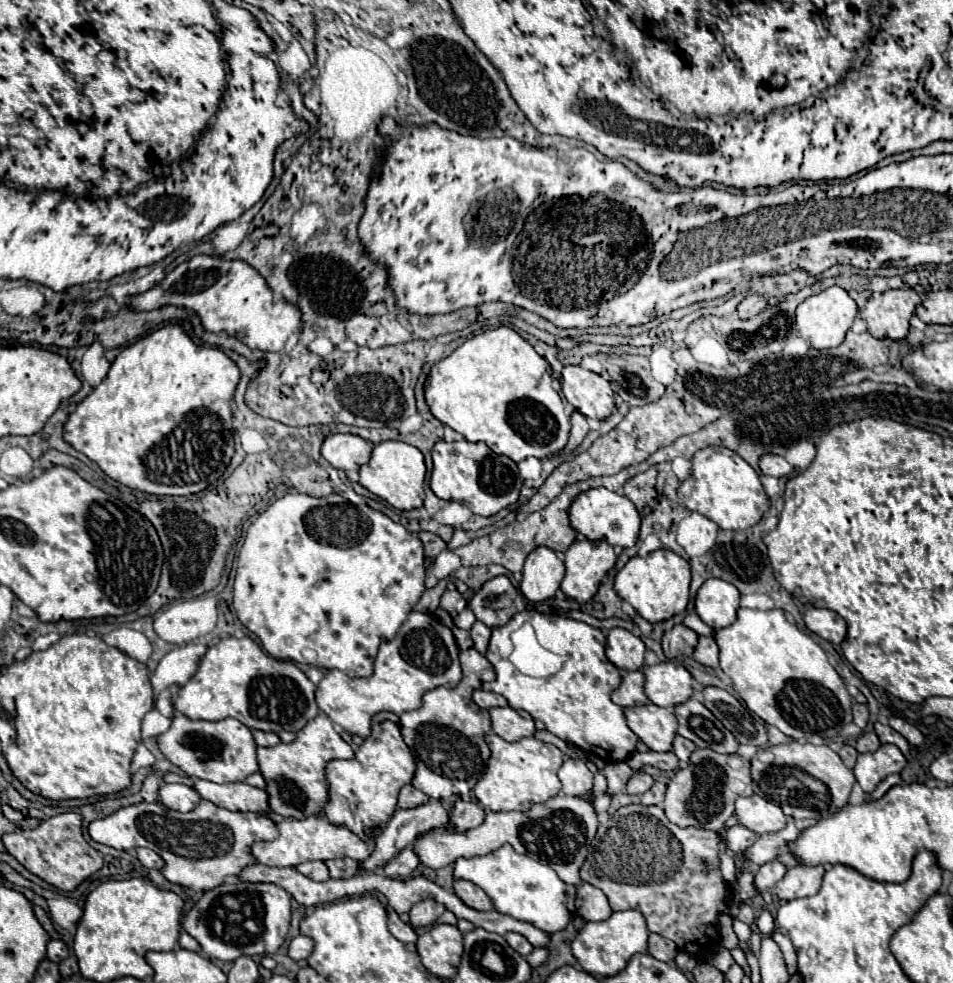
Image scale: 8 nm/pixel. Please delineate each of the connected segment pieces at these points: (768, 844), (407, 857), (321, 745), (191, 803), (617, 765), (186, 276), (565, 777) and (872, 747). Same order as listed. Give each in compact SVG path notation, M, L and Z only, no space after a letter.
M789 821L783 831L759 835L755 845L747 851L749 853L749 861L755 863L755 865L763 865L767 861L777 859L779 851L787 849L787 845L791 845L799 835L801 835L801 829L795 825L795 821Z
M405 847L403 851L399 851L399 853L383 867L383 871L385 871L387 877L401 877L401 879L405 879L405 877L409 877L409 875L413 873L413 869L415 869L417 865L419 865L417 855L413 853L411 847Z
M319 713L315 719L311 719L297 733L295 743L279 743L275 747L259 747L257 757L259 757L259 771L267 779L265 791L269 793L269 805L271 805L271 809L275 813L283 815L283 817L303 819L307 815L321 813L321 807L327 803L327 781L325 781L325 765L327 765L327 761L331 761L331 759L351 759L353 757L353 749L351 749L351 745L347 745L339 737L339 733L335 731L331 719L327 715L323 715L323 713Z
M165 783L159 787L159 797L161 803L173 811L181 811L187 813L191 811L197 803L199 803L199 793L183 783Z
M615 761L615 763L609 763L605 769L603 769L603 773L605 773L605 777L607 777L607 791L611 793L611 795L615 795L617 791L621 791L623 787L625 787L625 783L627 783L627 779L631 777L631 769L629 769L629 765L625 763L625 761Z
M195 255L169 271L159 283L145 293L131 297L131 311L153 311L159 307L183 307L191 309L207 333L229 333L251 349L281 351L289 335L299 333L301 313L297 307L281 301L273 303L263 277L245 261L223 259L213 255Z
M567 757L559 769L559 779L563 783L565 795L581 797L593 789L593 773L589 771L587 763L581 759Z
M871 731L871 733L863 733L859 739L857 739L857 745L855 745L855 749L859 751L859 753L873 753L873 751L877 751L879 749L879 737L875 735L875 731Z

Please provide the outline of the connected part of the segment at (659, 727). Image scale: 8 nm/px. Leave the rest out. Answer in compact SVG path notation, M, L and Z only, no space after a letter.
M653 703L635 705L625 709L627 727L651 749L671 751L671 741L677 735L677 719L673 711Z

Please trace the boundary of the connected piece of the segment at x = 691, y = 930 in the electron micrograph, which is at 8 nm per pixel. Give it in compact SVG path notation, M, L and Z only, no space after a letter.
M627 805L617 809L613 815L599 823L597 835L593 839L591 851L579 869L579 877L585 883L599 887L613 911L637 909L647 919L651 933L677 943L679 951L689 953L697 961L705 961L719 947L717 923L721 909L725 909L729 899L729 887L719 871L719 839L715 831L687 827L681 829L673 825L659 805Z

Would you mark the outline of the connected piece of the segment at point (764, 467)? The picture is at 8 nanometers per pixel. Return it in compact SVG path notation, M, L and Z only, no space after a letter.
M773 453L761 455L759 467L765 475L771 475L771 477L787 477L793 473L793 467L781 455L773 455Z

